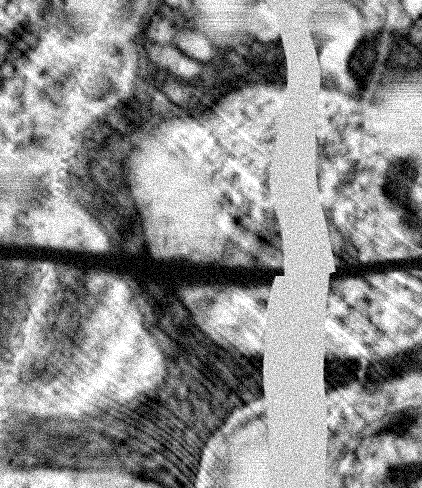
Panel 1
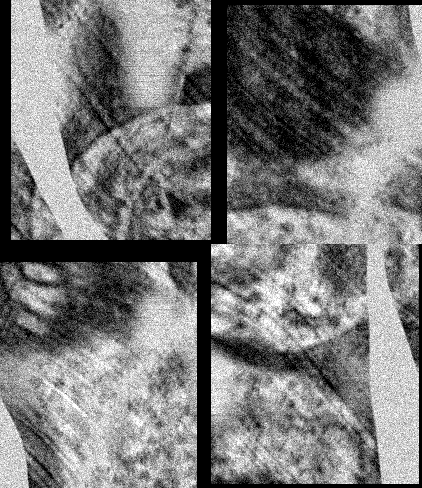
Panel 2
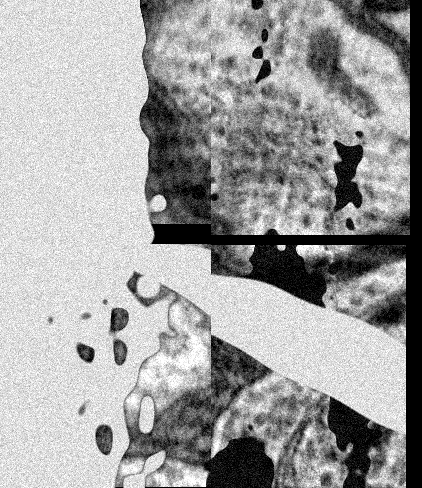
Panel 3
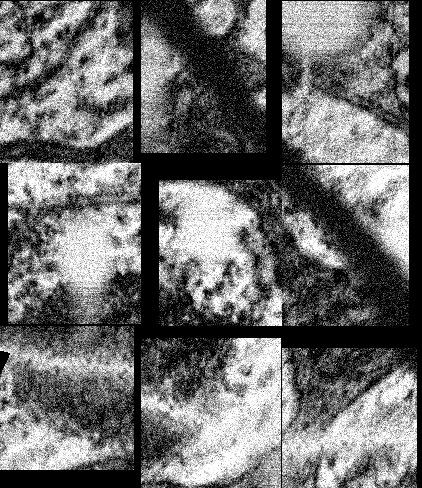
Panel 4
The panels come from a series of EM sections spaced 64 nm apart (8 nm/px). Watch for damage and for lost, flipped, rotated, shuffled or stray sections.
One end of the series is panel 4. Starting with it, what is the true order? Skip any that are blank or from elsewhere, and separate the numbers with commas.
4, 2, 3, 1

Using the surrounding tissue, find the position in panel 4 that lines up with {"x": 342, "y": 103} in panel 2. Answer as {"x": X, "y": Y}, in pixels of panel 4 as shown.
{"x": 169, "y": 382}

